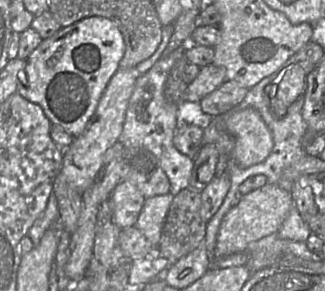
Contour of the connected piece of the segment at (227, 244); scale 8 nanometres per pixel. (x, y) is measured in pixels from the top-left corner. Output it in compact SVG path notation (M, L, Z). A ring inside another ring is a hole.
M266 183L263 187L253 189L248 194L243 195L239 202L227 212L221 222L216 245L211 254L212 259L235 253L244 253L251 243L277 234L292 207L291 193L278 184Z

